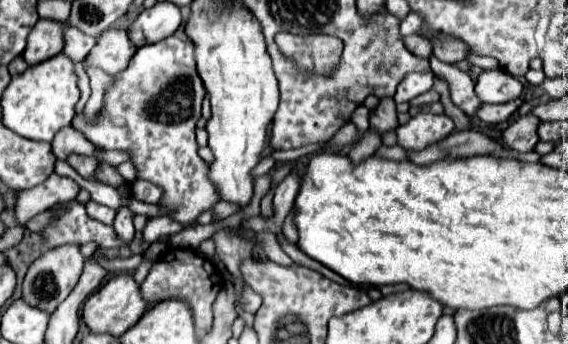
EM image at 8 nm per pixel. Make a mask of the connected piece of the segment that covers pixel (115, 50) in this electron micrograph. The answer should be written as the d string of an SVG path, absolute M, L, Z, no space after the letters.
M109 28L99 36L95 48L89 52L87 62L103 68L109 76L125 70L137 46L129 38L129 28Z

